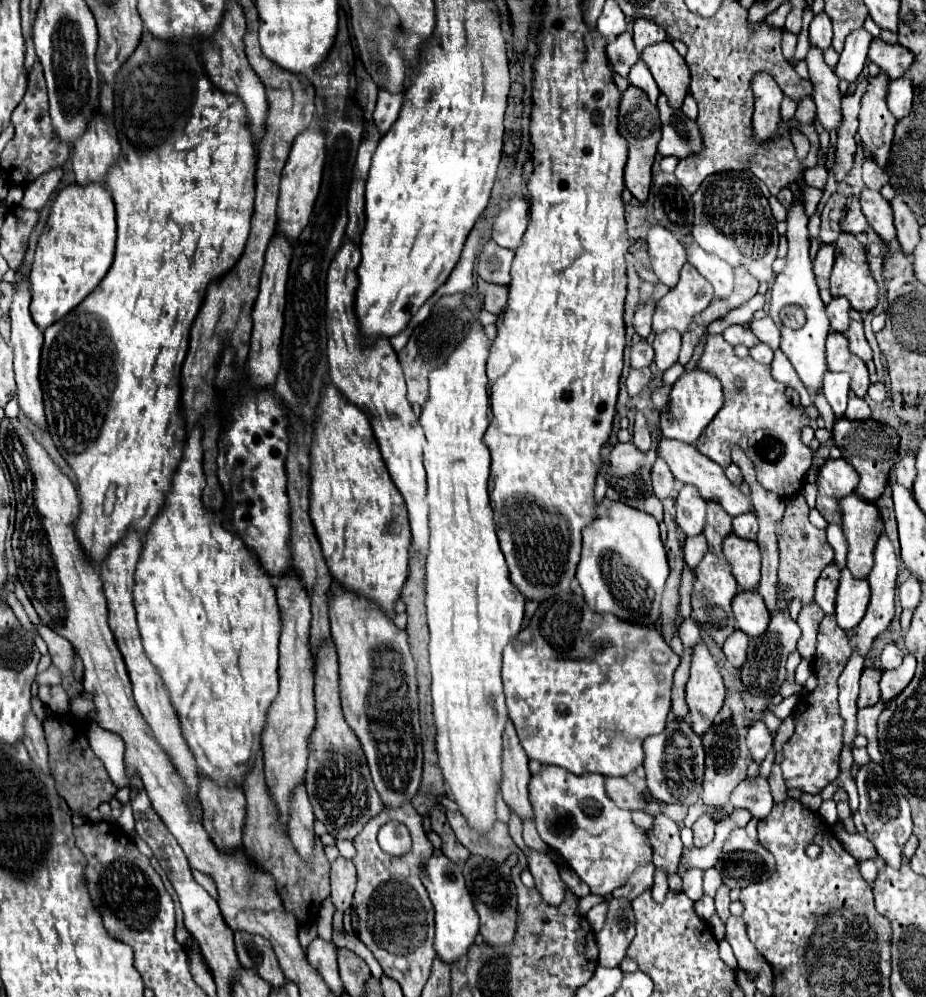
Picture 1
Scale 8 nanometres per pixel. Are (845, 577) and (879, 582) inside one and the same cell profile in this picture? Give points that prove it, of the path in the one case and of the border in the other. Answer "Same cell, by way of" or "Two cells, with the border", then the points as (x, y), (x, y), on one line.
Two cells, with the border (855, 630), (858, 627), (858, 624), (860, 624), (860, 622), (864, 619), (871, 598), (871, 590), (867, 579)

